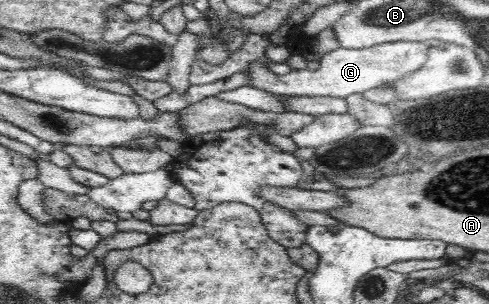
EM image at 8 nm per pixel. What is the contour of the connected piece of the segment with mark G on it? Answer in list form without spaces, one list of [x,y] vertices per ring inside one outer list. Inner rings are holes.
[[[395,41],[395,44],[375,45],[375,48],[345,49],[340,47],[327,53],[321,66],[307,72],[291,71],[287,76],[277,76],[269,71],[263,60],[255,60],[248,68],[251,79],[248,85],[276,95],[307,97],[349,97],[371,88],[389,85],[399,78],[418,70],[429,58],[430,43],[419,41]]]

